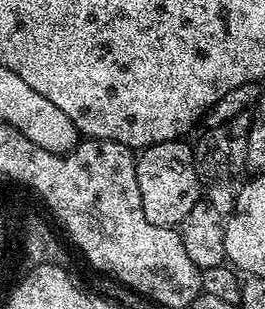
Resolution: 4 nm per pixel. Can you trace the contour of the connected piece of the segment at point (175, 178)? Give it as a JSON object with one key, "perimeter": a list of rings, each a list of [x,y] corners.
{"perimeter":[[[169,140],[167,144],[153,144],[150,148],[141,149],[136,160],[136,172],[140,186],[140,200],[144,206],[144,218],[152,222],[152,226],[177,229],[185,224],[195,208],[199,207],[201,200],[198,199],[202,196],[204,184],[198,174],[195,149],[191,145],[189,148],[186,142]]]}

